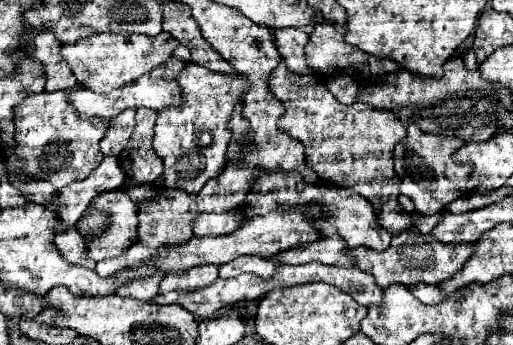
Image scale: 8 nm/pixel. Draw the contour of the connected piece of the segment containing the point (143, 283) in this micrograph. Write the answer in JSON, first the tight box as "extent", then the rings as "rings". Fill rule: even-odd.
{"extent":[119,274,163,300],"rings":[[[153,274],[151,278],[137,278],[135,282],[127,282],[119,286],[119,296],[129,296],[137,300],[151,300],[159,292],[159,282],[163,280],[163,274]]]}

